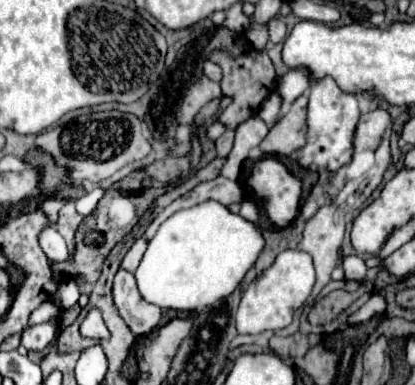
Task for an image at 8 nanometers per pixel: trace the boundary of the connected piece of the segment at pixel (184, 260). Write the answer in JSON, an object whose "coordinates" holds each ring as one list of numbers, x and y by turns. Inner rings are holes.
{"coordinates":[[203,201,171,215,149,241,149,247,135,271,139,293,145,301,165,309,195,311,227,299,247,271,255,265,265,247,261,229,231,213,219,201]]}

